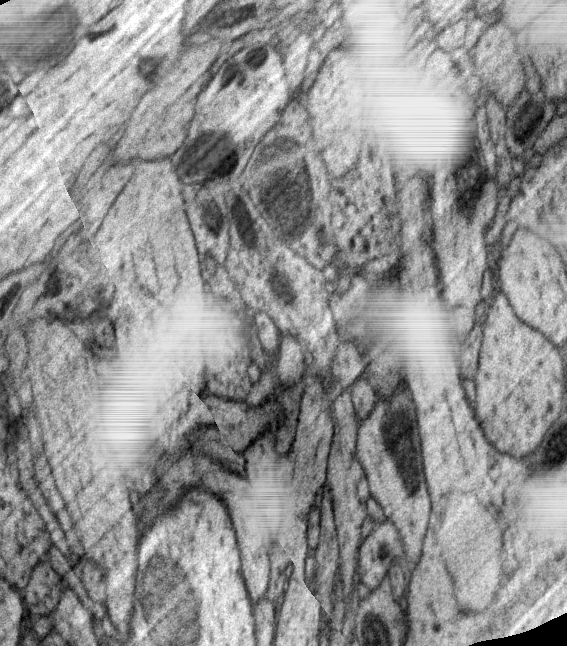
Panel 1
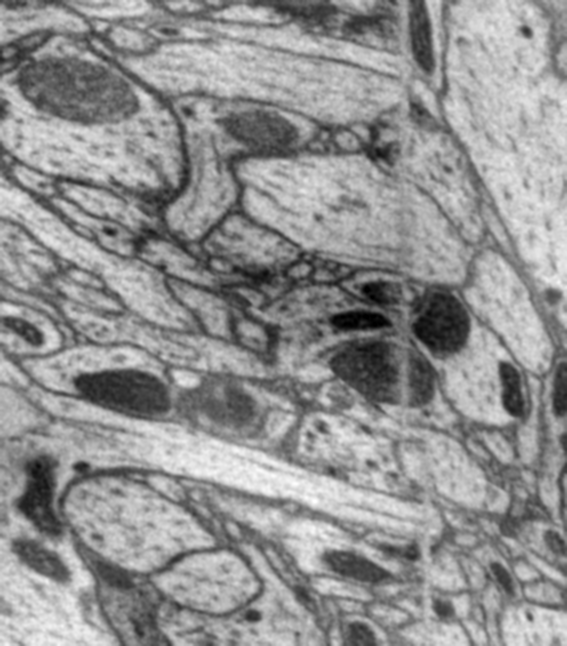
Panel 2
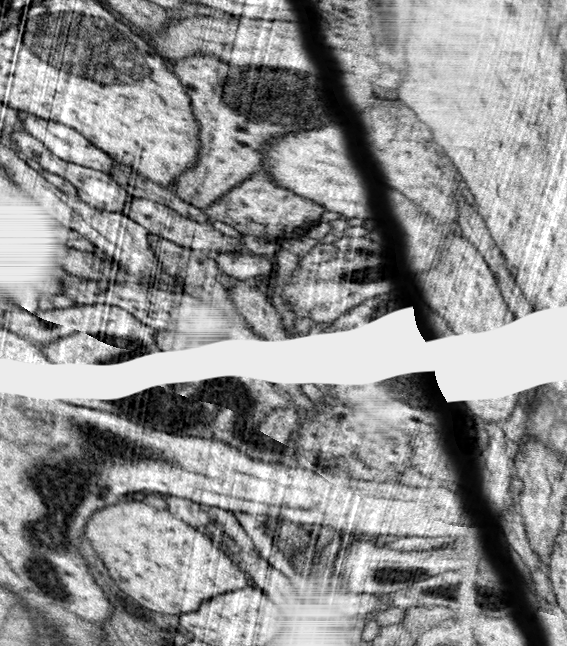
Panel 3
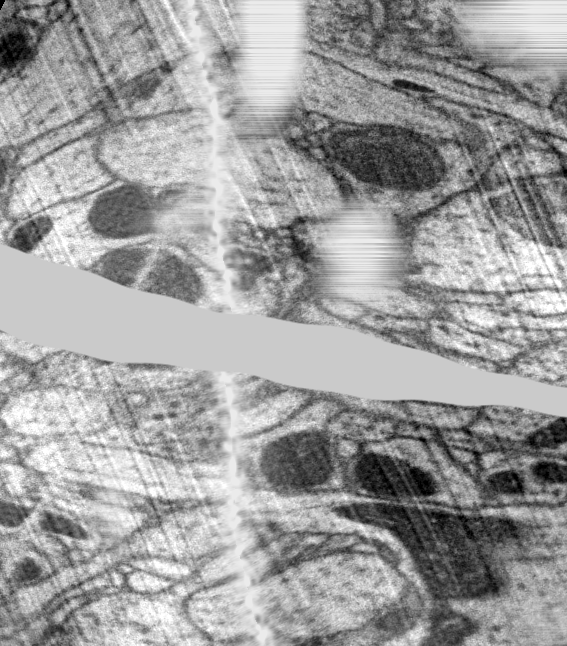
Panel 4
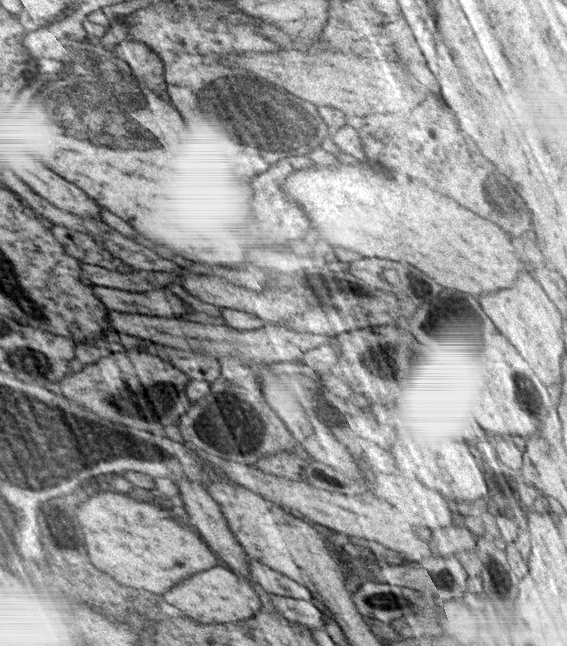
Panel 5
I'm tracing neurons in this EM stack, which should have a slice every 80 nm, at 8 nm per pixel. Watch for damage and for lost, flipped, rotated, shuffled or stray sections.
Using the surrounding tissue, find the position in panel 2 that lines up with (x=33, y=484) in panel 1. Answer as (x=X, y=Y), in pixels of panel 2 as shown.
(x=245, y=19)

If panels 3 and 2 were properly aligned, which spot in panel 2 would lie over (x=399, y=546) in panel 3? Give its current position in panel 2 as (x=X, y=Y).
(x=363, y=539)

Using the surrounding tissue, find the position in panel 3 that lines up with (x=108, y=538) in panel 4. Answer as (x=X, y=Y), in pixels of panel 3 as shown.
(x=384, y=591)

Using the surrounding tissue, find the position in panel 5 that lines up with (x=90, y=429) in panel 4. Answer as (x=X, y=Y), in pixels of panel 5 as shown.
(x=396, y=460)

